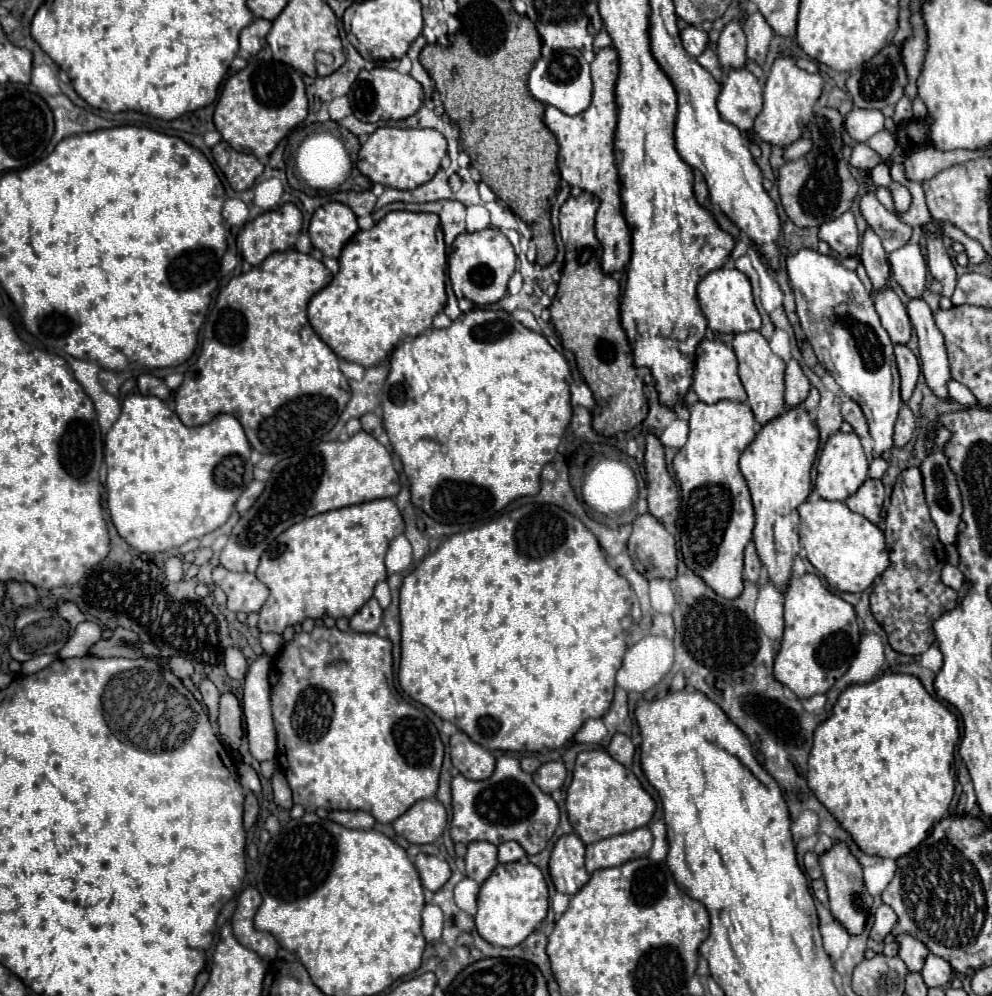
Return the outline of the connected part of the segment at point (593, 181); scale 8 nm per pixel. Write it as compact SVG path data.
M604 47L596 53L592 65L592 81L594 95L592 103L580 115L566 115L560 109L548 105L544 113L546 127L556 135L560 153L558 153L558 169L564 181L594 193L600 199L600 207L596 211L596 237L602 243L602 269L606 273L622 271L630 261L630 229L622 215L620 201L620 179L614 165L614 131L617 127L617 107L614 101L614 87L618 79L618 53L614 47Z

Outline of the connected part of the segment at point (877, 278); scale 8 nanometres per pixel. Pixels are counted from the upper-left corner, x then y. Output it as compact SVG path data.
M868 227L862 235L860 241L860 259L862 265L866 267L866 273L874 285L874 291L880 291L882 287L888 285L888 275L890 275L890 265L886 261L886 251L882 247L880 237L874 233L872 227Z

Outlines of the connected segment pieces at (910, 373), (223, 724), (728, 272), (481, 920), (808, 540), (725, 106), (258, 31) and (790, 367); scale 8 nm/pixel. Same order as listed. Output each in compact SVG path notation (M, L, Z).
M894 345L894 355L896 355L900 379L902 379L902 401L906 403L916 387L916 381L920 375L920 365L918 365L916 355L906 345Z
M224 693L220 697L220 717L218 727L222 735L222 743L228 749L238 749L242 743L242 709L238 699L232 693Z
M726 265L716 271L710 271L698 285L698 299L700 309L706 315L708 327L718 333L742 333L760 329L760 313L752 299L752 287L744 273L740 273L736 267Z
M532 863L498 865L482 883L478 895L478 933L496 947L516 947L544 921L548 913L548 887L542 871Z
M812 490L798 507L800 515L800 545L806 549L808 561L826 577L836 591L860 593L868 589L878 575L890 565L884 533L866 517L850 511L840 501L826 501Z
M748 69L726 71L726 81L718 95L718 111L742 133L752 129L756 115L762 111L762 87Z
M254 19L252 25L244 27L242 33L240 33L240 51L238 51L238 55L242 59L248 59L248 57L256 55L262 49L262 45L266 43L266 35L268 35L270 27L272 27L272 23L266 21L266 19Z
M790 359L786 363L786 373L784 373L784 381L786 381L786 405L788 407L796 407L796 405L802 405L808 391L810 391L810 381L808 377L804 375L802 367L798 365L796 359Z

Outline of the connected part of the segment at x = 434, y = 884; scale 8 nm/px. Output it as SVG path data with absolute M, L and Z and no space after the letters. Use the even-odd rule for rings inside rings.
M420 853L414 861L418 873L420 873L420 879L422 879L422 885L430 891L438 891L448 879L450 879L450 865L440 859L440 857L434 857L434 855L424 855Z

